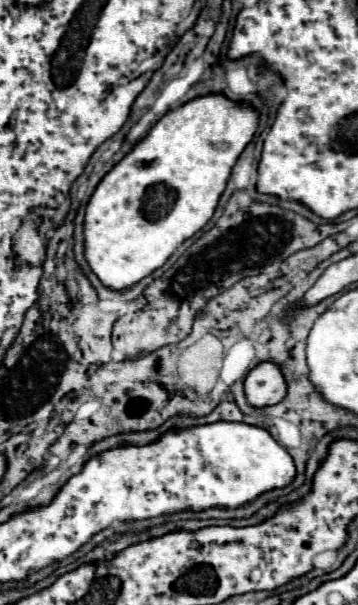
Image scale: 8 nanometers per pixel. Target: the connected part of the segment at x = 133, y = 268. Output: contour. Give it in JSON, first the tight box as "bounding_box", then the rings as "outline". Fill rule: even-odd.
{"bounding_box":[84,93,258,289],"outline":[[[208,93],[168,111],[144,139],[132,147],[98,183],[84,217],[86,259],[98,279],[110,289],[126,289],[162,267],[180,243],[200,231],[226,189],[230,171],[258,129],[258,111],[250,103],[238,103],[224,93]]]}

